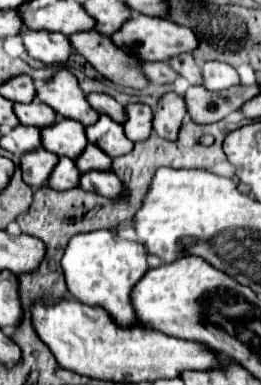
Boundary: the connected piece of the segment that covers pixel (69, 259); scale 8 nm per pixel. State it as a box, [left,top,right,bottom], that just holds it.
[63,231,147,327]

